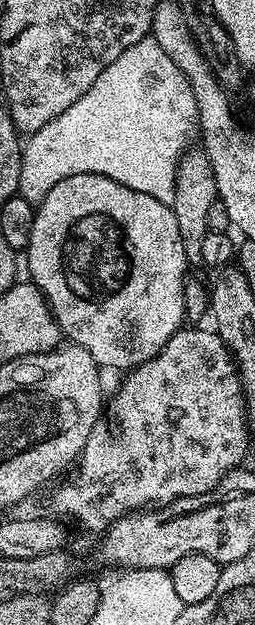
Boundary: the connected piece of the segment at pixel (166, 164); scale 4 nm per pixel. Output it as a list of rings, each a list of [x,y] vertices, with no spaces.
[[[147,36],[131,48],[122,50],[117,60],[96,76],[96,84],[92,84],[92,88],[88,88],[72,108],[64,108],[56,120],[48,120],[44,128],[25,139],[18,185],[21,197],[37,204],[68,176],[99,174],[116,180],[116,184],[124,184],[136,192],[156,196],[156,200],[170,204],[174,199],[178,162],[187,149],[190,133],[195,133],[197,120],[198,109],[190,81],[165,55],[164,48],[156,44],[153,37]]]

